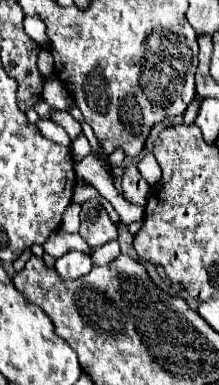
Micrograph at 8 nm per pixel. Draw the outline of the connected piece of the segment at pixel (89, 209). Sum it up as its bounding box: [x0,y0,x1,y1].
[79,201,117,249]

